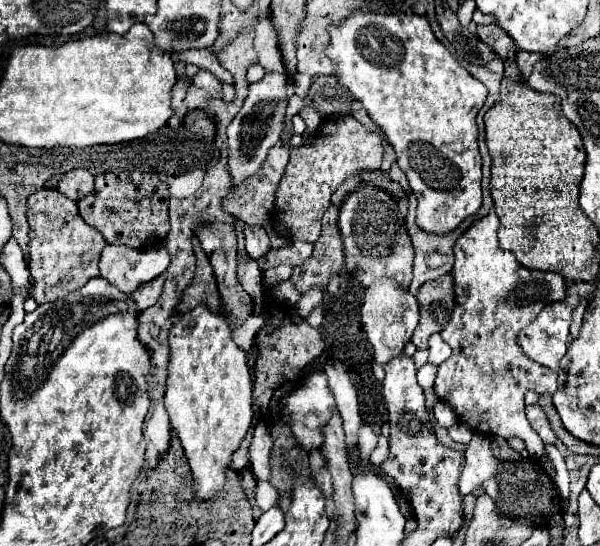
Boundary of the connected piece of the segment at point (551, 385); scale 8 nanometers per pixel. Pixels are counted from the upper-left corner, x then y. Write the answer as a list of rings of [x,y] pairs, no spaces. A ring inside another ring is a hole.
[[[491,209],[485,217],[477,219],[455,243],[455,265],[453,265],[453,279],[455,279],[455,309],[451,321],[441,331],[443,341],[453,349],[451,357],[439,365],[439,373],[435,379],[435,393],[447,401],[461,423],[465,423],[475,433],[485,435],[499,435],[503,439],[521,437],[525,441],[527,453],[531,457],[543,457],[545,445],[531,429],[525,417],[525,403],[523,397],[527,391],[535,393],[555,393],[557,389],[557,373],[549,371],[547,367],[531,361],[523,349],[517,345],[517,335],[543,311],[545,305],[553,301],[565,299],[565,281],[559,273],[545,273],[545,271],[529,271],[521,267],[519,261],[511,251],[499,249],[497,243],[497,227],[499,217],[495,209]]]

